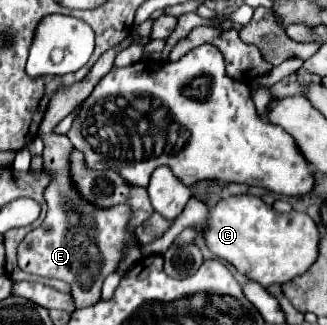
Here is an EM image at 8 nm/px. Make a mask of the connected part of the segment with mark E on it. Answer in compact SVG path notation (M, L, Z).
M147 19L145 22L134 26L132 32L127 36L121 44L117 44L115 48L107 50L89 70L89 74L81 80L81 84L75 84L71 88L59 88L59 92L55 92L55 96L51 98L51 104L45 112L43 124L39 128L39 136L45 142L45 150L43 150L43 160L45 160L45 168L53 172L53 180L45 190L45 200L47 200L47 218L45 222L35 228L33 232L29 232L25 236L25 240L21 242L19 250L17 250L17 264L23 272L27 274L35 274L35 276L43 276L43 278L59 278L67 284L71 284L71 296L75 298L75 306L77 308L87 308L91 304L97 304L101 300L101 286L103 280L115 272L121 256L123 256L123 246L127 240L135 240L133 232L127 232L127 222L131 216L129 206L121 204L121 206L113 206L113 208L97 208L89 202L85 202L79 192L73 188L69 172L67 172L67 156L73 150L71 142L67 136L57 136L53 134L53 128L57 126L57 122L61 122L69 112L73 112L73 108L85 100L93 88L97 86L97 82L113 68L113 60L117 56L119 50L127 48L132 43L132 33L137 33L143 38L149 39L153 20Z

